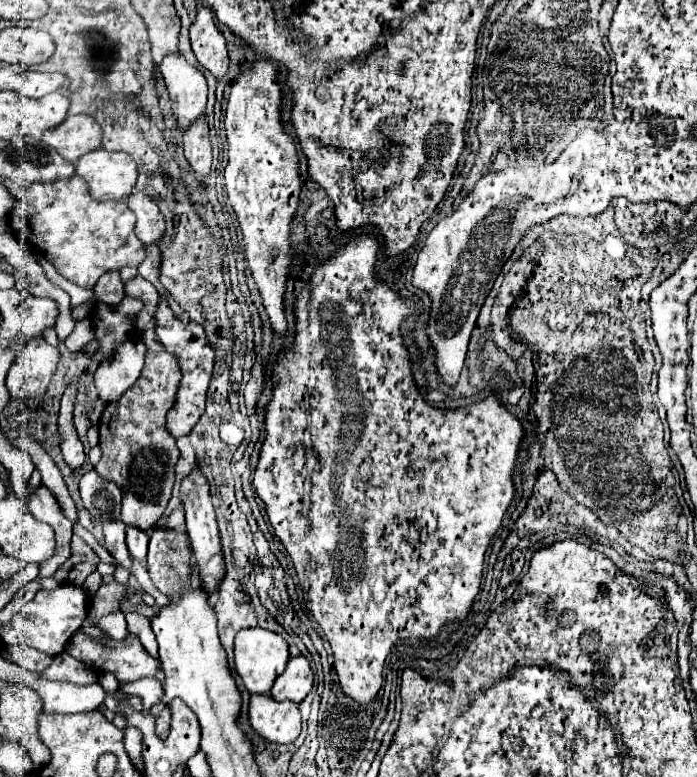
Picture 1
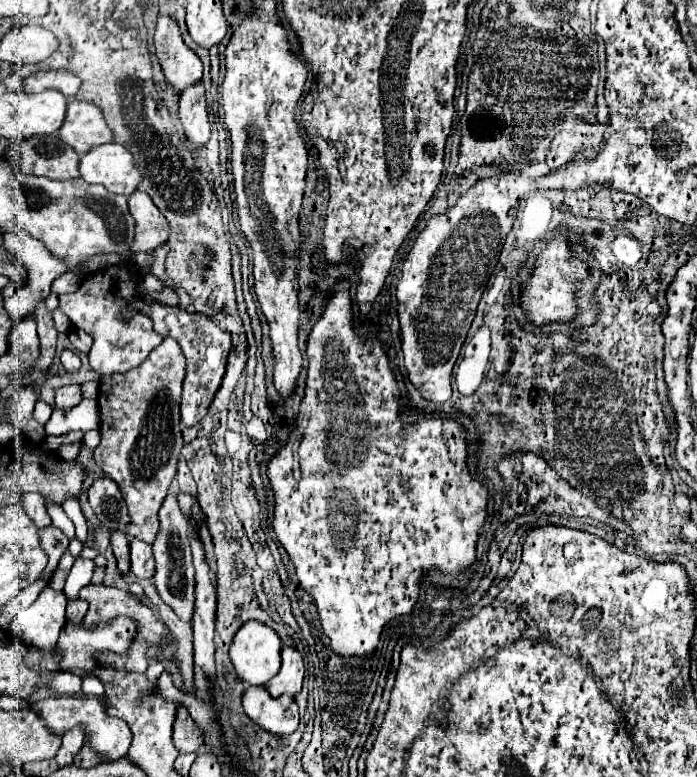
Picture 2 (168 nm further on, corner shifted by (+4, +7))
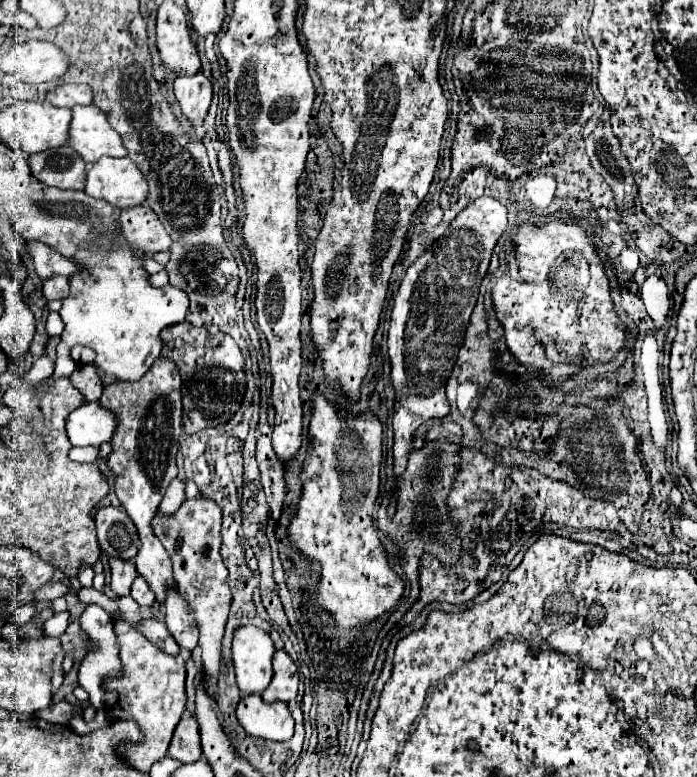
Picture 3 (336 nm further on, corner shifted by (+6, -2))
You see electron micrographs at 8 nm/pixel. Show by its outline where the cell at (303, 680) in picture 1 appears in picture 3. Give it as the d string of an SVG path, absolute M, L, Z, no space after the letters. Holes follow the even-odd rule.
M280 649L274 653L272 657L272 665L274 665L274 677L270 681L270 685L262 691L262 699L272 703L272 701L292 701L298 693L298 671L294 661L290 659L290 655Z

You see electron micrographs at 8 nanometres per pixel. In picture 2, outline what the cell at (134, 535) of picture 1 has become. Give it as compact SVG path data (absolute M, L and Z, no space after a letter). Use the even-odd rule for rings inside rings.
M130 538L130 558L132 558L132 574L138 578L152 578L154 574L154 558L152 546L140 542L138 538Z

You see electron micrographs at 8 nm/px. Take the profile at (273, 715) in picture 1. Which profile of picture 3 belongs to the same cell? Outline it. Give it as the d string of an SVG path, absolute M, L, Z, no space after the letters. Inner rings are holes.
M258 693L244 695L236 707L240 725L254 737L288 741L294 735L294 719L282 701L266 703Z

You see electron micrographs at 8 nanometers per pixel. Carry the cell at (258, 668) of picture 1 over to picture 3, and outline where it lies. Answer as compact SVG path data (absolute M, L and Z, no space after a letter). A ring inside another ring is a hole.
M242 625L234 631L232 663L236 683L242 695L262 693L272 679L274 643L270 635L254 625Z

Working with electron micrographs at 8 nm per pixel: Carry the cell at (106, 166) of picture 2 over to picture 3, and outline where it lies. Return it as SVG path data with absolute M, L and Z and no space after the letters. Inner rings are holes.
M102 157L88 167L86 193L94 199L104 199L118 209L126 209L146 201L148 183L128 157Z

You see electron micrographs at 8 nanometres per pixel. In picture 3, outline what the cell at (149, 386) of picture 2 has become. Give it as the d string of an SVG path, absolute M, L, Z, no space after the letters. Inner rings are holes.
M156 359L150 371L138 383L112 383L104 387L100 397L100 405L110 409L118 419L118 429L112 439L114 451L108 457L108 465L116 475L116 495L124 505L126 513L132 517L138 527L138 535L142 547L134 565L138 575L142 575L148 587L154 591L156 601L162 603L166 599L166 591L174 587L172 579L172 563L166 555L162 543L154 537L150 529L150 521L162 495L166 493L168 483L178 475L176 469L176 451L178 439L182 433L182 403L180 403L180 375L178 367L168 359Z

